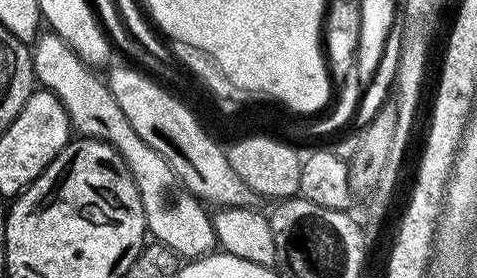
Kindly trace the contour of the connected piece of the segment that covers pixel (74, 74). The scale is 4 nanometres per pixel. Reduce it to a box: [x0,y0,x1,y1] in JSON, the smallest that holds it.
[32,33,216,261]

